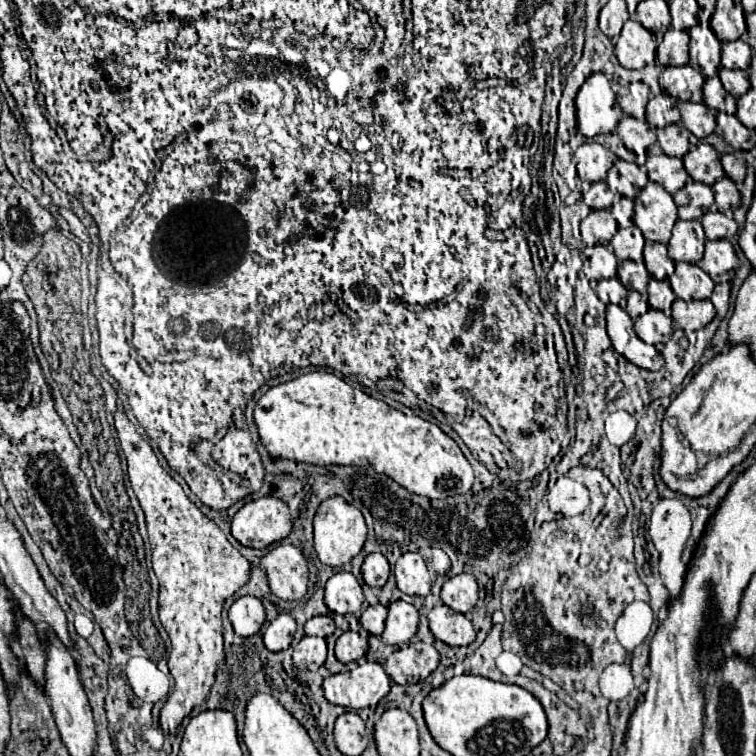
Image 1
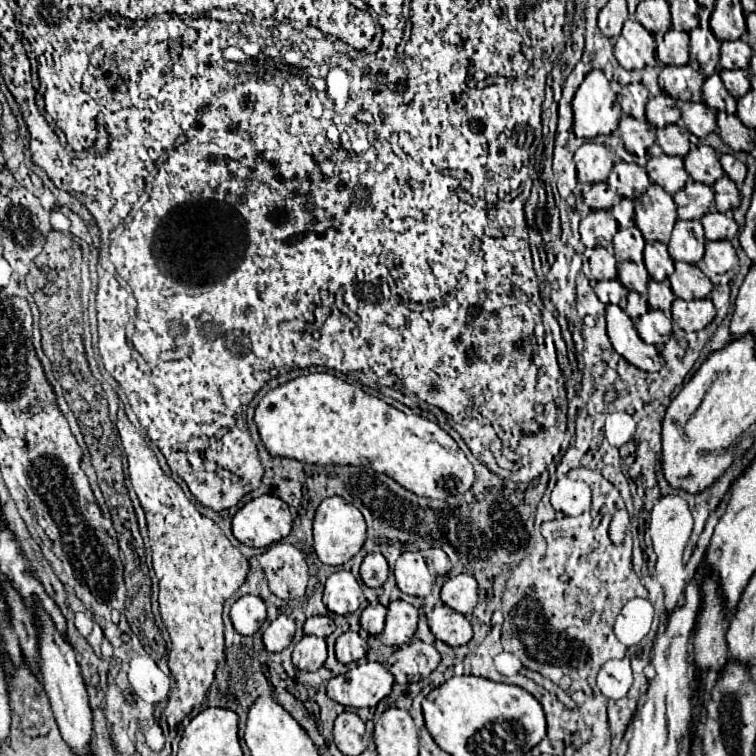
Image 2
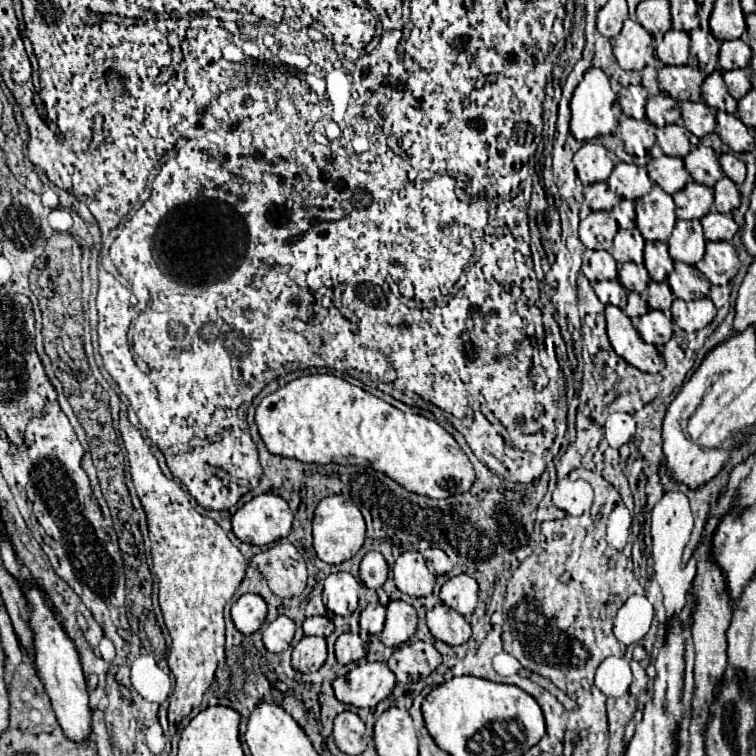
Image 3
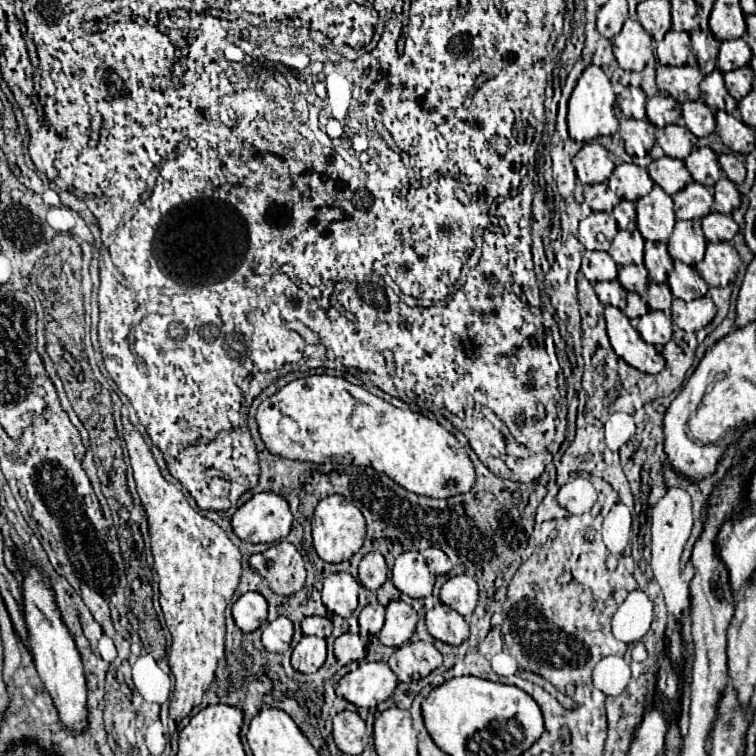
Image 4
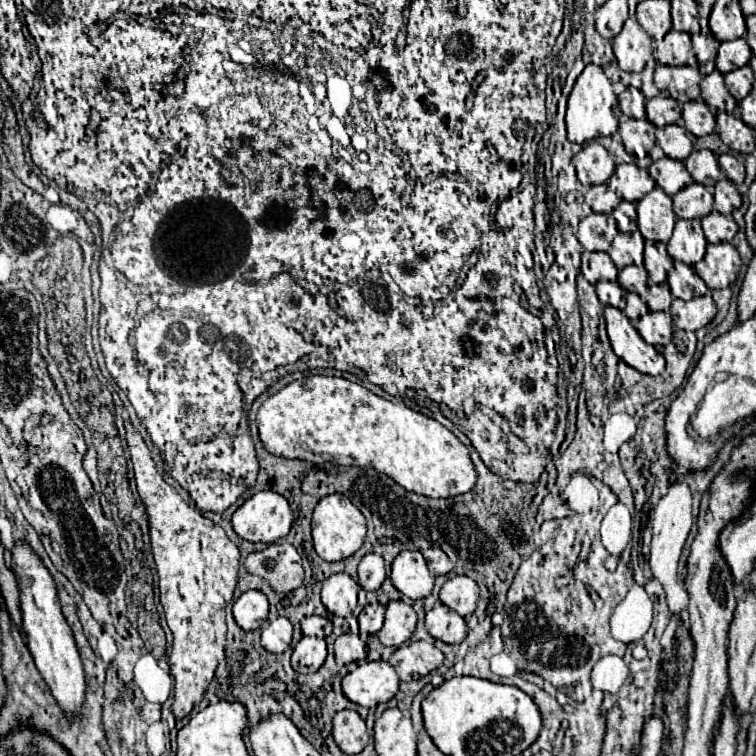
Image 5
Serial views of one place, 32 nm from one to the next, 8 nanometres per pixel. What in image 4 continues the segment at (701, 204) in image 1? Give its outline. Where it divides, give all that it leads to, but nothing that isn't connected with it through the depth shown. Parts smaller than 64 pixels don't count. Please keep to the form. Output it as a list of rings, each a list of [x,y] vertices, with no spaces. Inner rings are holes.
[[[698,182],[684,186],[684,190],[676,192],[672,200],[674,200],[674,210],[678,220],[704,218],[706,214],[712,212],[712,204],[714,204],[712,192]]]

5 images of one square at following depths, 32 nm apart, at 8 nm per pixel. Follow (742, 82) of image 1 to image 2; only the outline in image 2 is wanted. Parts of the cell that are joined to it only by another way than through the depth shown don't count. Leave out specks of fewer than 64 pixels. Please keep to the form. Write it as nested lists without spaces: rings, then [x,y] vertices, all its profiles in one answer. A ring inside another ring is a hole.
[[[720,70],[720,76],[724,80],[726,90],[734,98],[740,98],[750,90],[750,72],[748,70]]]

